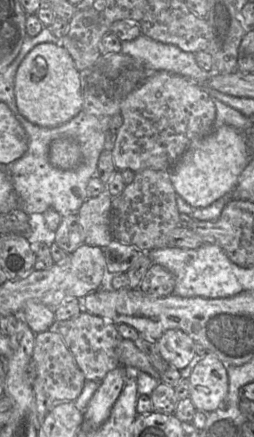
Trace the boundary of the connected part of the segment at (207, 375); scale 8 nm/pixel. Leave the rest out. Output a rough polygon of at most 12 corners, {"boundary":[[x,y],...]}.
{"boundary":[[211,353],[189,378],[198,411],[216,410],[228,393],[225,364]]}

